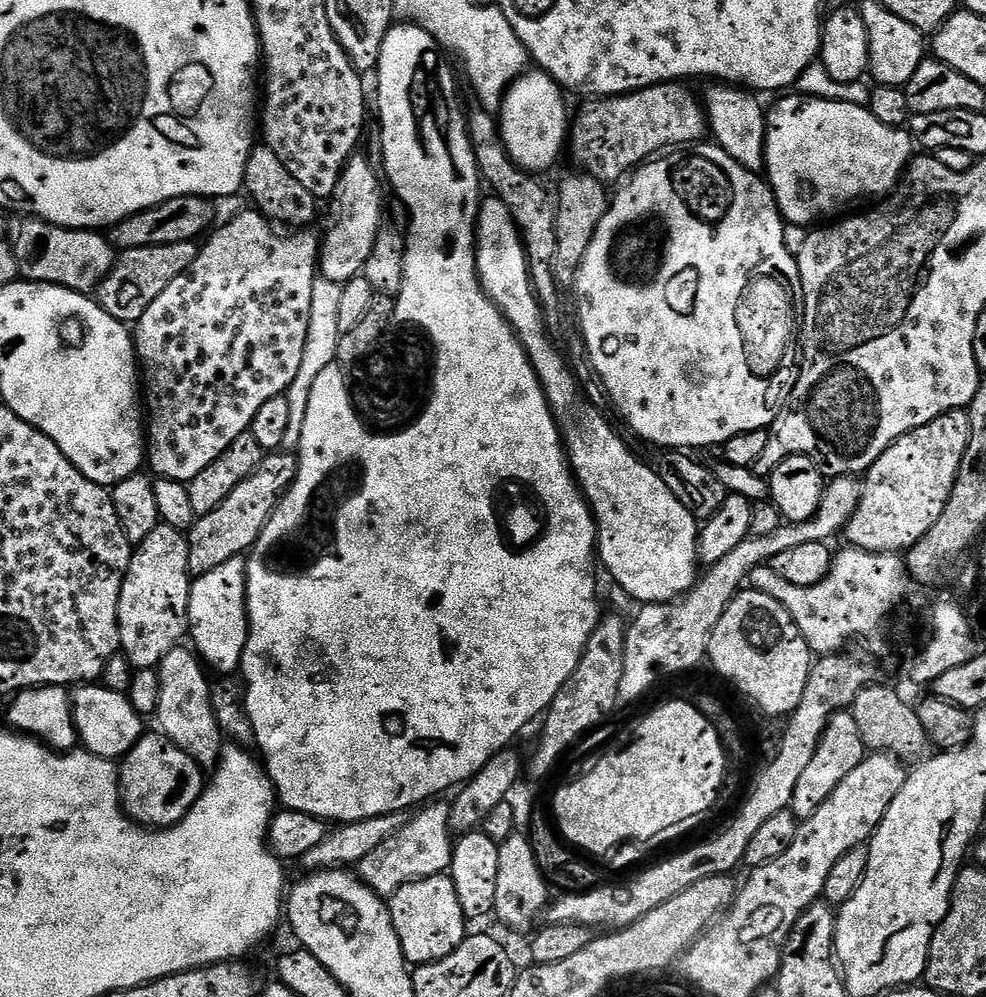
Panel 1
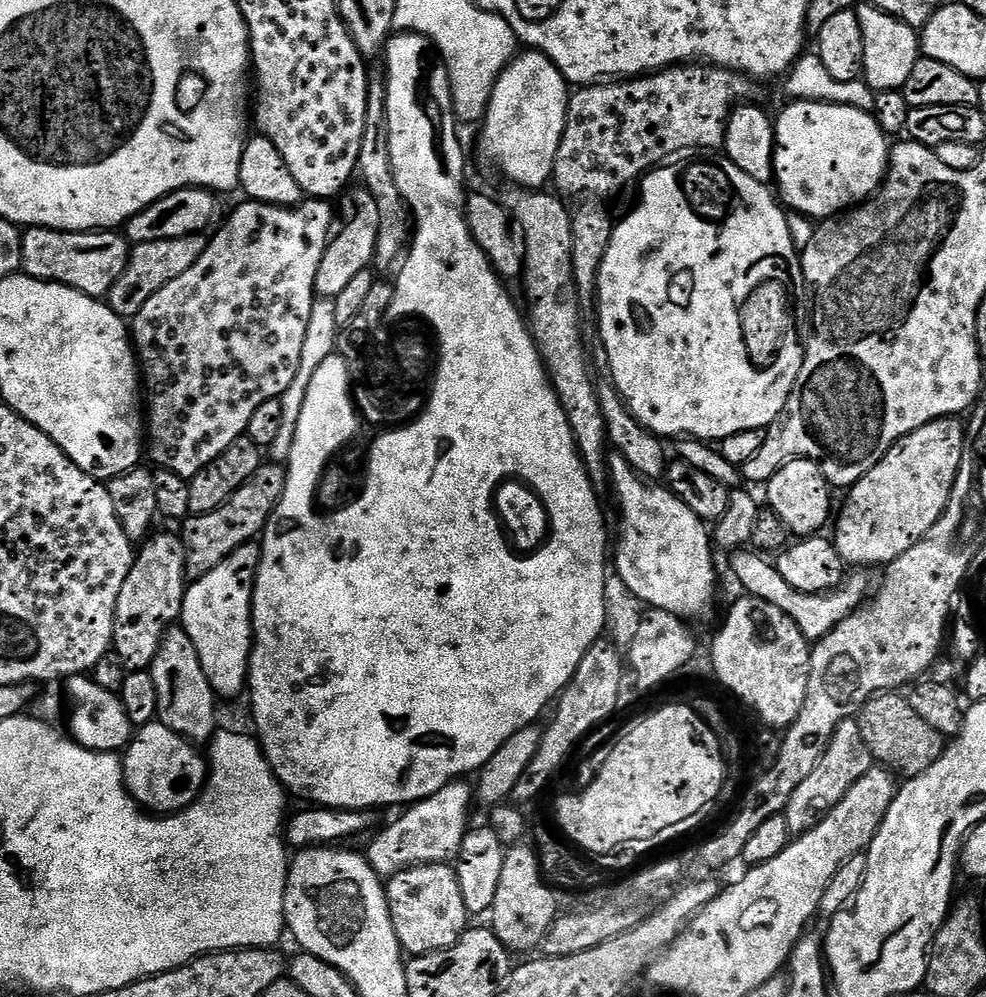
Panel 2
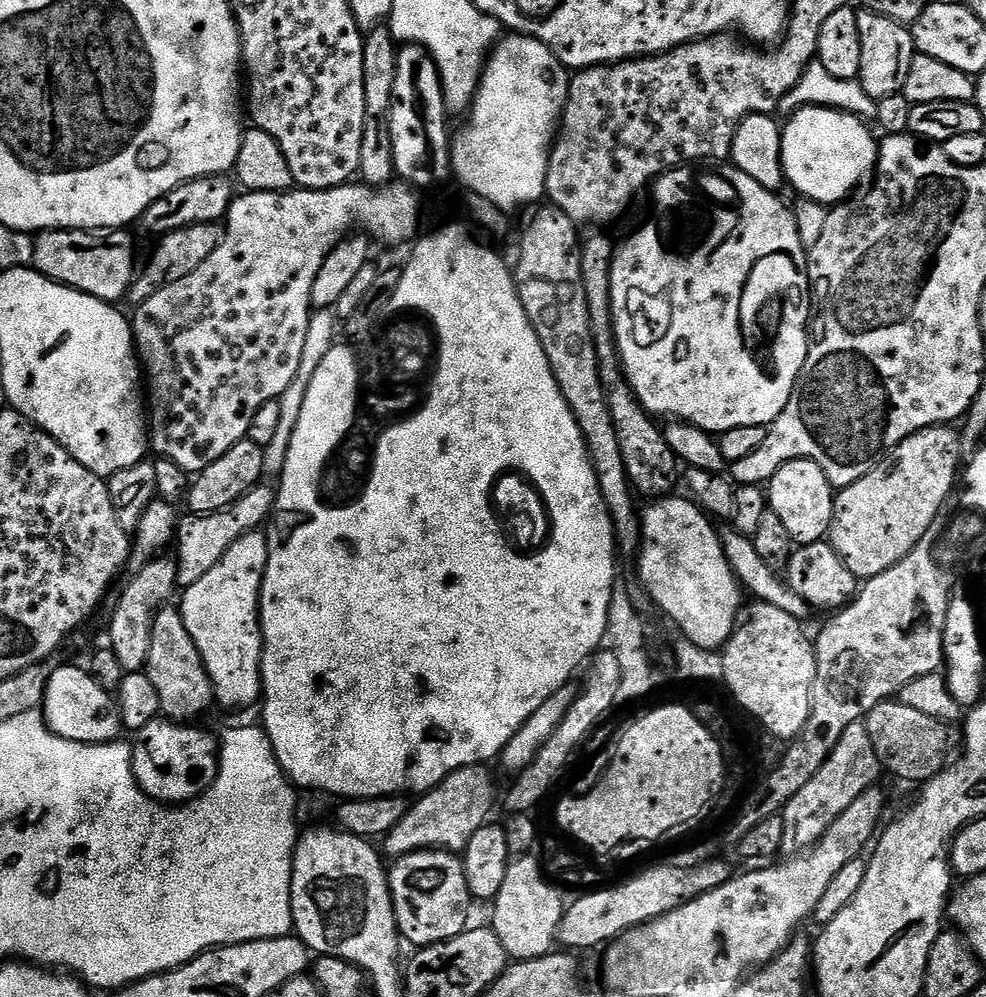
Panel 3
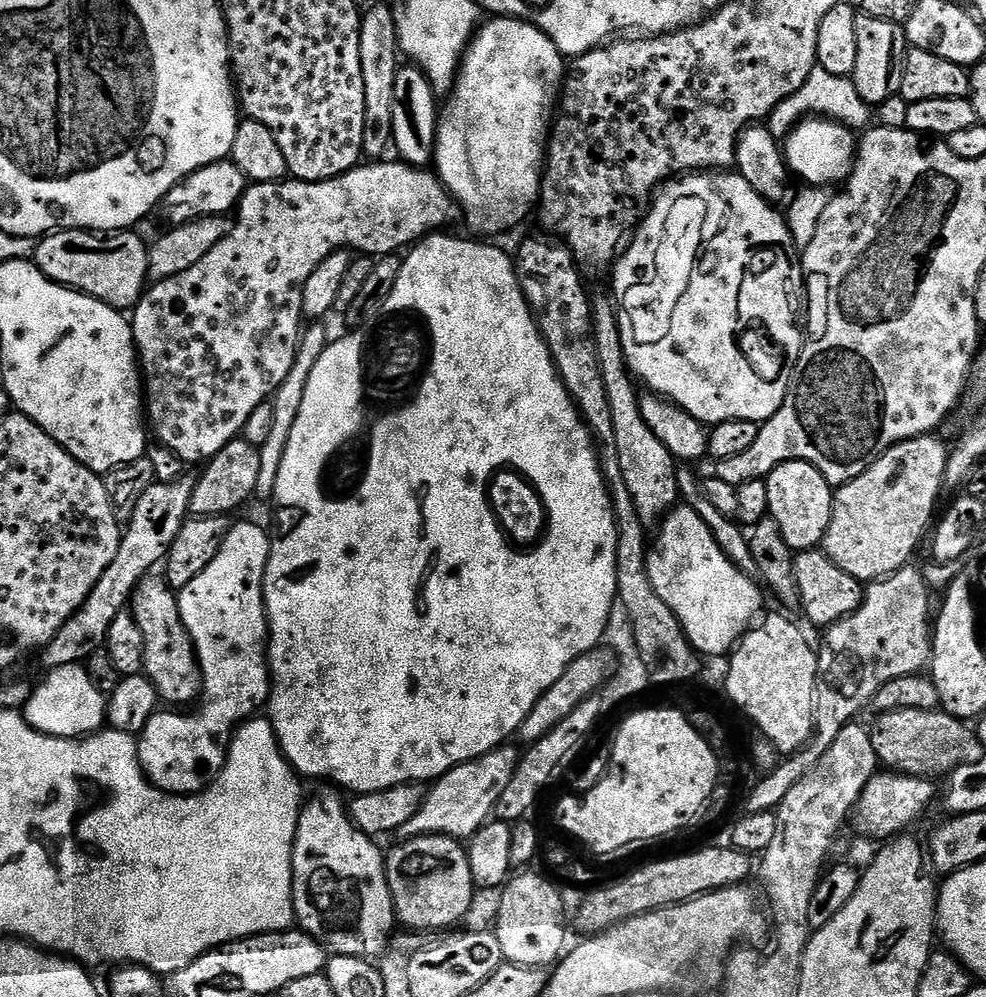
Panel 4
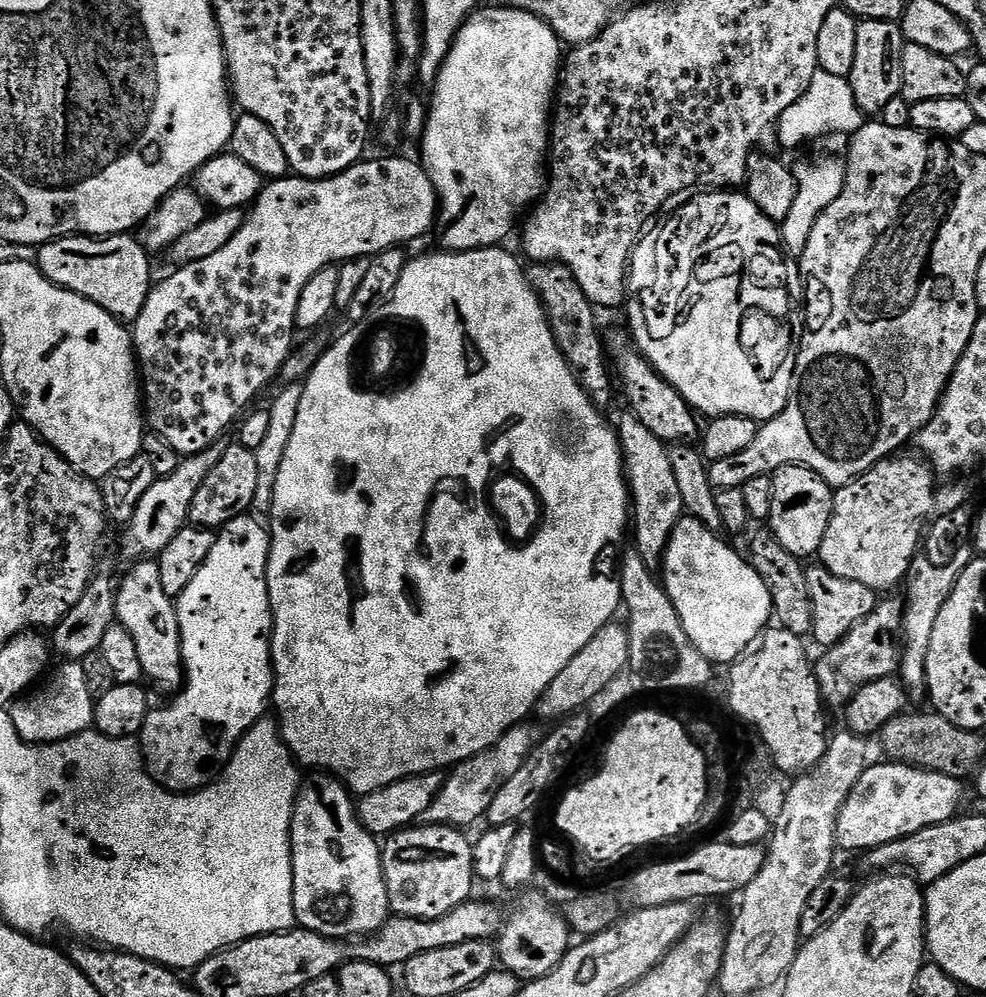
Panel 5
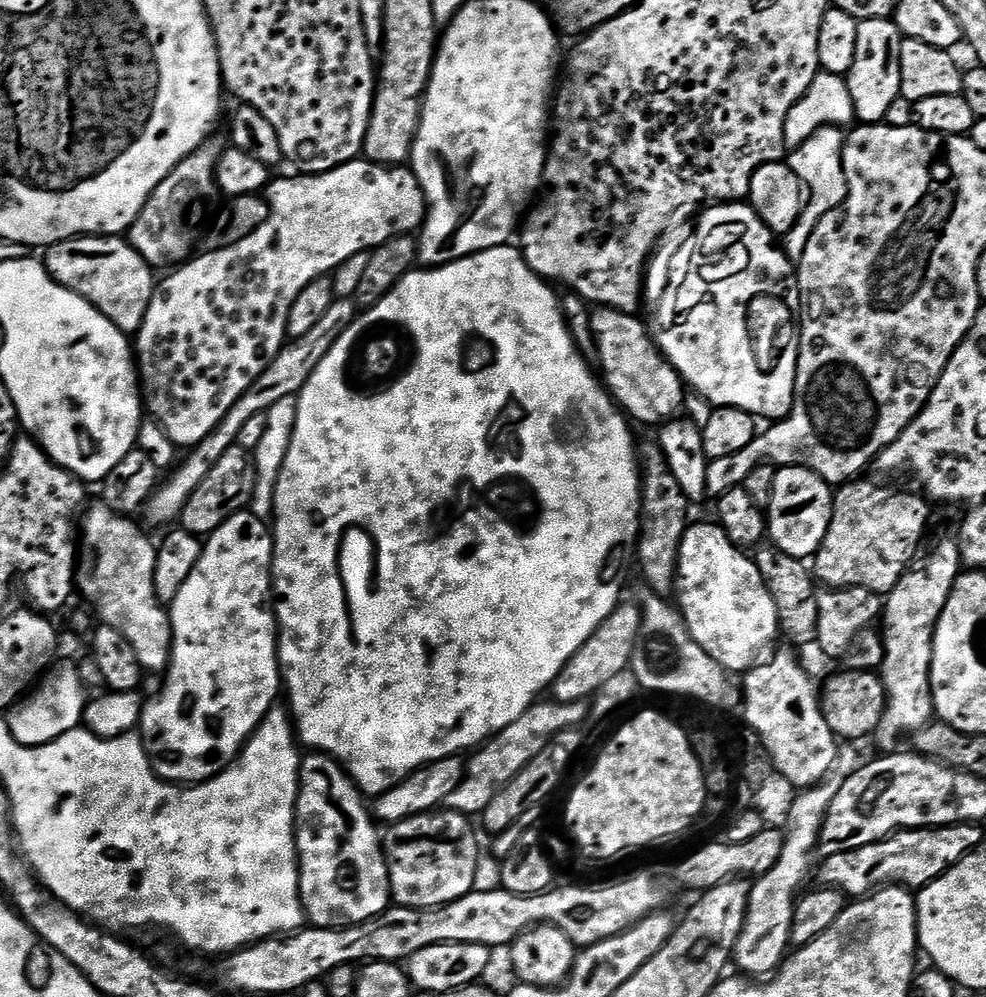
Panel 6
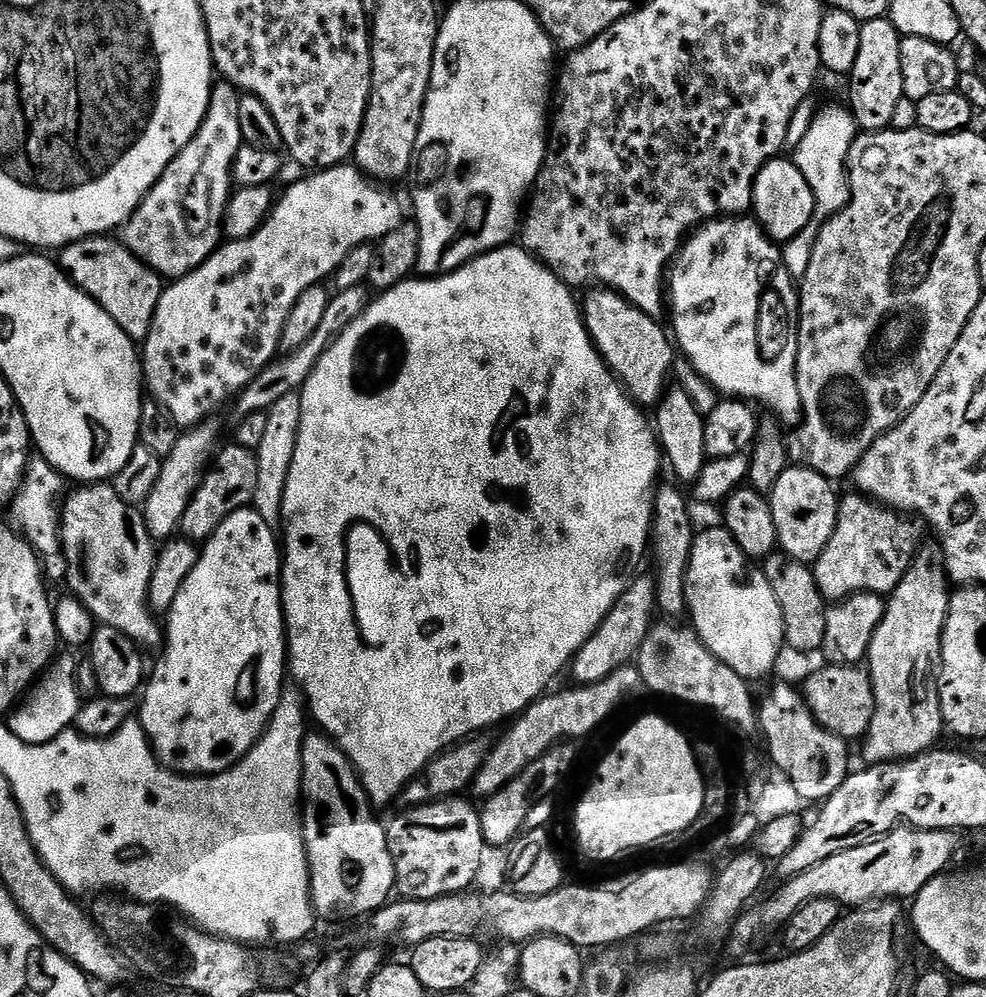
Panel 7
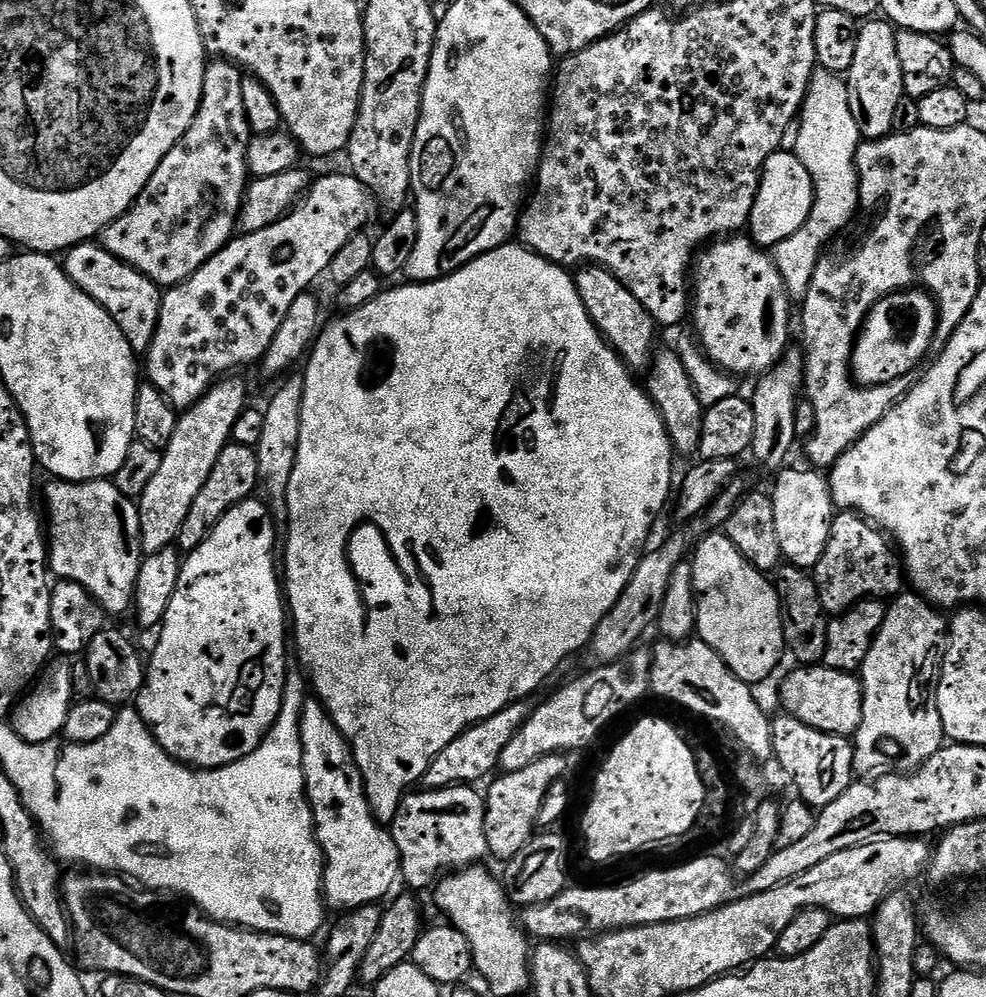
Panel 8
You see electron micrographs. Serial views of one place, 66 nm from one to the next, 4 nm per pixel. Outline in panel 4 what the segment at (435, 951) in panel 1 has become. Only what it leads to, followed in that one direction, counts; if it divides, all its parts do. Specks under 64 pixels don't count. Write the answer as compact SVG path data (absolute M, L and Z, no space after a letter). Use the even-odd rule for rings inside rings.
M415 836L387 853L386 871L397 921L416 934L452 928L472 908L474 877L465 845L450 836Z

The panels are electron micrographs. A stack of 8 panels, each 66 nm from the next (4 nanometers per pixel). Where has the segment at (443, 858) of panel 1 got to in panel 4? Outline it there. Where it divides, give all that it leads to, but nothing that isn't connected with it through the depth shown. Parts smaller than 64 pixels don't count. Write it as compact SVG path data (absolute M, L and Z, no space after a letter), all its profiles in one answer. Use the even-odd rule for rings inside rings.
M501 746L474 758L465 764L454 766L427 789L422 806L406 826L398 833L401 841L412 840L415 836L450 836L461 842L471 841L479 828L489 823L495 813L498 798L506 790L510 778L514 778L518 763L518 752L512 746Z

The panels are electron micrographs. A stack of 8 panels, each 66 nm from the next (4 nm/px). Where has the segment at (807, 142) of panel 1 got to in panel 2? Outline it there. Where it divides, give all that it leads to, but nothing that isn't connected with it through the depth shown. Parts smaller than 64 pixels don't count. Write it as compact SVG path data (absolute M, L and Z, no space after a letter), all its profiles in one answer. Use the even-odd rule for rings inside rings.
M797 100L787 105L774 120L776 149L772 159L774 184L781 201L793 213L813 221L827 220L869 199L888 175L890 138L878 126L870 112L845 104L819 104L816 100Z

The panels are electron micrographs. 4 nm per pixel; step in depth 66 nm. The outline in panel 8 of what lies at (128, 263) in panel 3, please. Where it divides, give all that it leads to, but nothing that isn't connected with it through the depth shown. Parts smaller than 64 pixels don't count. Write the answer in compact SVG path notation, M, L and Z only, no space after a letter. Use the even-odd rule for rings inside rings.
M99 242L76 244L67 249L64 258L64 273L87 296L94 298L94 302L98 302L98 306L102 306L102 310L106 310L106 314L114 318L114 322L118 322L118 330L126 334L126 342L130 342L137 354L147 353L160 321L162 292L155 282L148 276L143 276L137 268L131 268L126 262L110 254Z

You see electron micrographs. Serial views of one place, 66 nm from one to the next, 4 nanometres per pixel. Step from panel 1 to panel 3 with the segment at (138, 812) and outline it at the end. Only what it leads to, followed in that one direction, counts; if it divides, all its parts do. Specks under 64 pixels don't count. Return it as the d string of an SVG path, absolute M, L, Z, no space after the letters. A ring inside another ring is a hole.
M157 718L135 733L132 744L132 773L140 789L151 800L179 806L195 800L214 782L216 772L220 769L218 740L215 735L212 737L210 733L196 727L200 726Z

